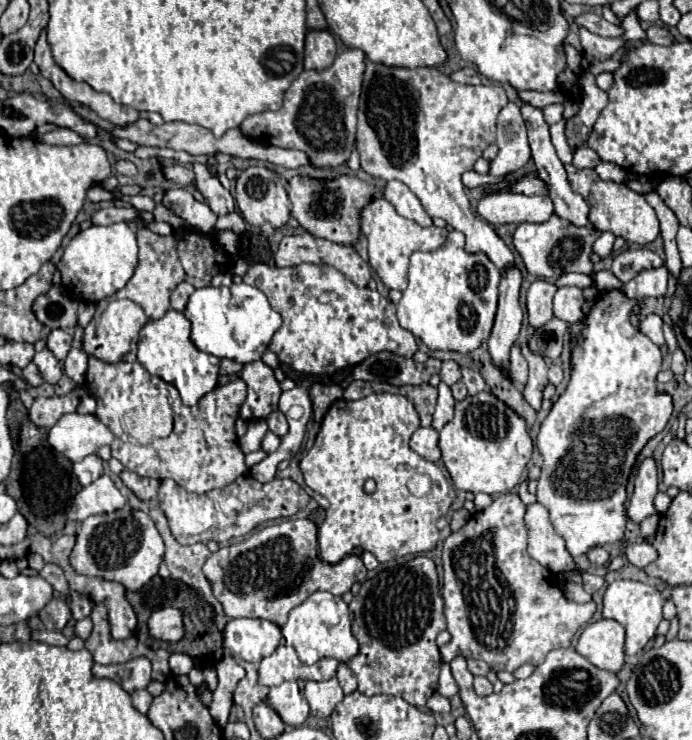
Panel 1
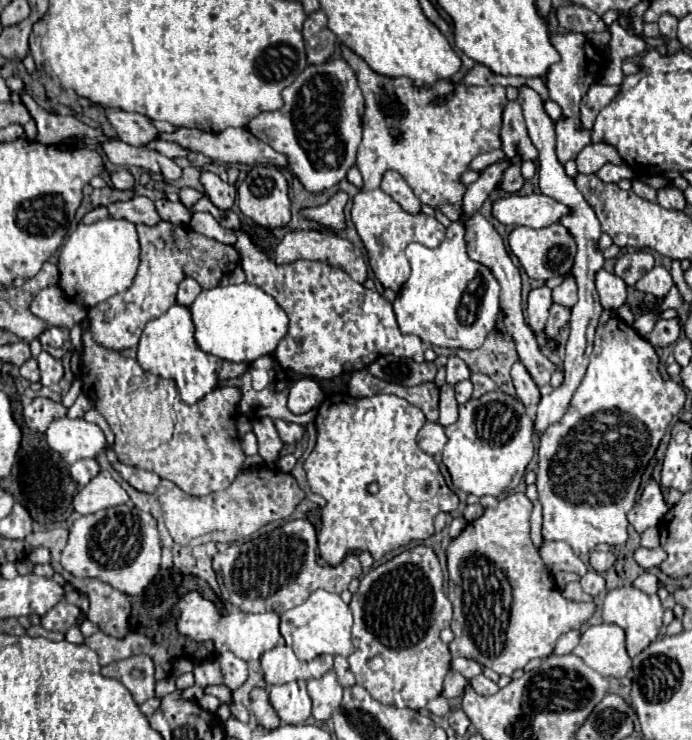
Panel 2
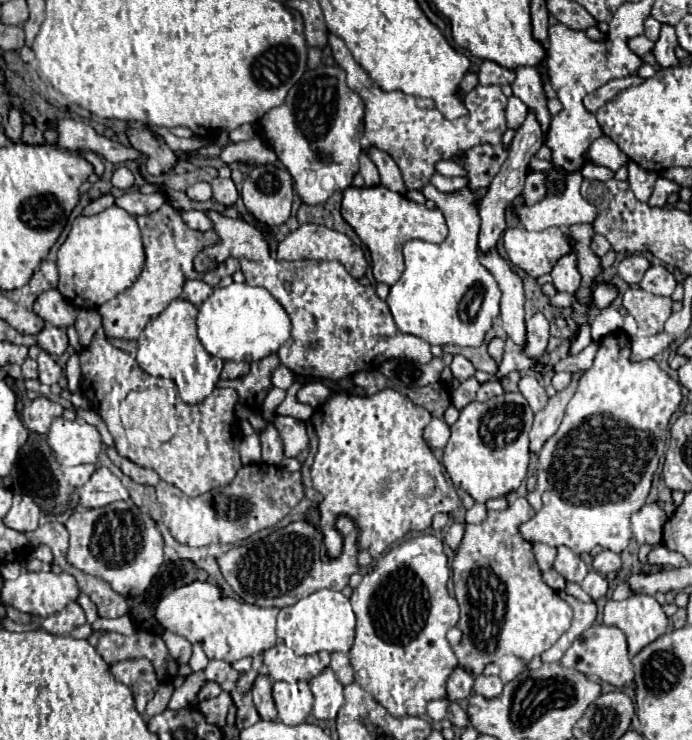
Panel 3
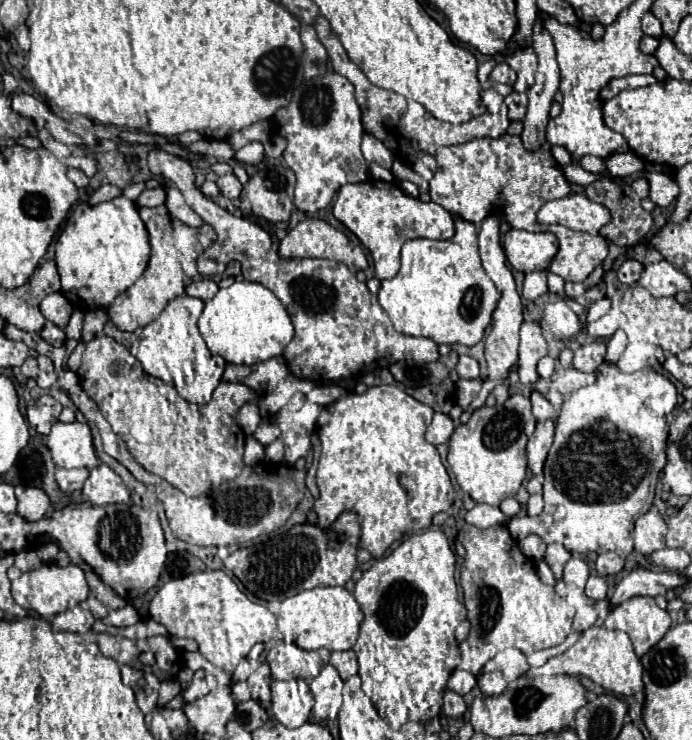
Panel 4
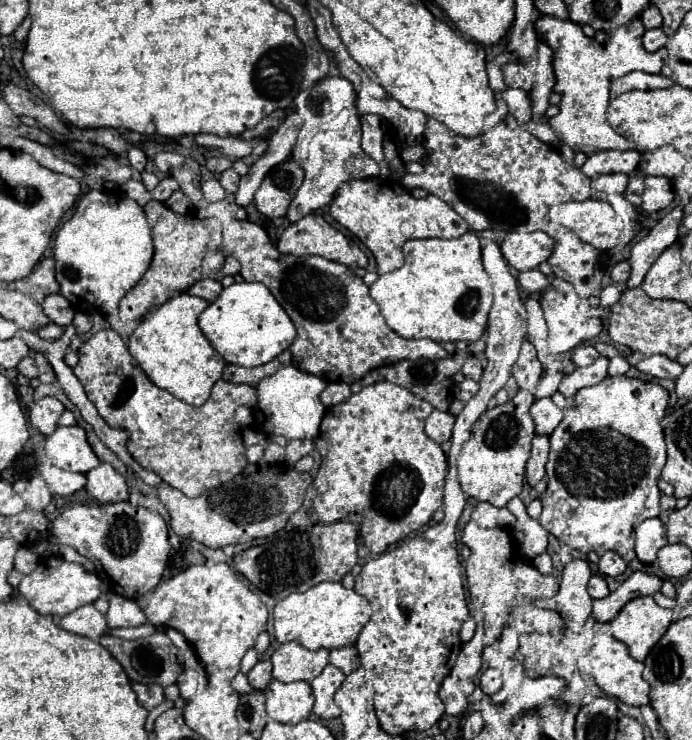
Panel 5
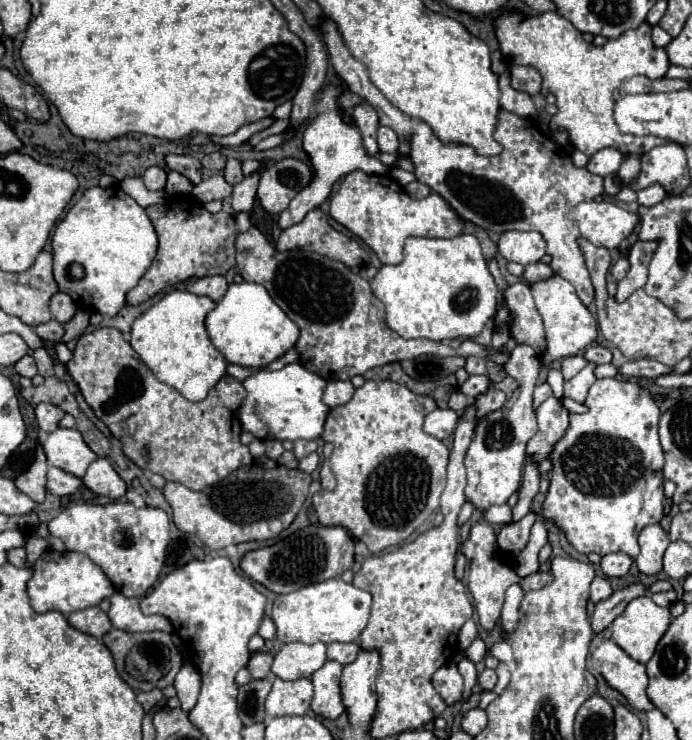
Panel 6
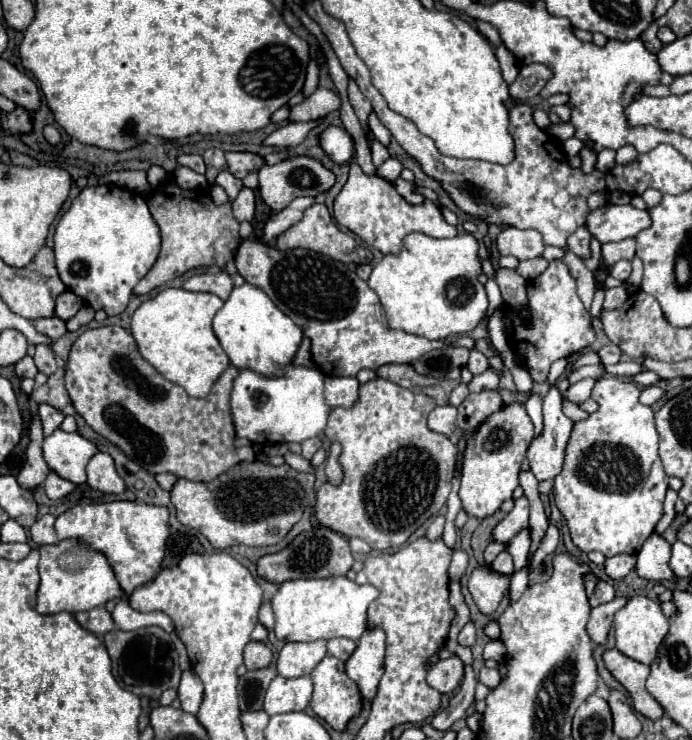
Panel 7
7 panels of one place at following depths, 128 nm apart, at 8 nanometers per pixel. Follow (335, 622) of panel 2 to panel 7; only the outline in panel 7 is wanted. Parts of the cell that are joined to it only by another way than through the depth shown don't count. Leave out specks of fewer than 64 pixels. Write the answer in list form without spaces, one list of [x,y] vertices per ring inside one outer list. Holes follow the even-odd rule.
[[[344,576],[284,582],[272,598],[272,610],[276,616],[274,634],[282,642],[312,642],[320,638],[358,640],[366,630],[368,604],[376,600],[378,594],[380,592],[374,586],[360,586]]]

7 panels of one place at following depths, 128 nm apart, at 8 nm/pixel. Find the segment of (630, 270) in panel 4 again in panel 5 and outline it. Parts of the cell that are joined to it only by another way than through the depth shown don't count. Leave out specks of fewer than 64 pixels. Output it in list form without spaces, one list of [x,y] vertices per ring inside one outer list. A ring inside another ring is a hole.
[[[622,260],[622,262],[614,264],[614,268],[610,272],[610,276],[612,276],[614,282],[626,282],[628,274],[630,274],[630,262],[628,260]]]

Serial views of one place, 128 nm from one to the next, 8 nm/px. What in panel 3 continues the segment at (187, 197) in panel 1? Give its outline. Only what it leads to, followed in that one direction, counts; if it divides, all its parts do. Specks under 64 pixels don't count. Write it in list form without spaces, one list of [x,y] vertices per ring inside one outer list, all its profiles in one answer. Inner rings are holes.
[[[198,182],[198,184],[190,186],[190,188],[186,190],[186,194],[188,194],[188,198],[190,198],[190,200],[206,202],[206,200],[210,200],[210,198],[212,198],[212,188],[210,188],[210,184],[208,184],[208,182]]]

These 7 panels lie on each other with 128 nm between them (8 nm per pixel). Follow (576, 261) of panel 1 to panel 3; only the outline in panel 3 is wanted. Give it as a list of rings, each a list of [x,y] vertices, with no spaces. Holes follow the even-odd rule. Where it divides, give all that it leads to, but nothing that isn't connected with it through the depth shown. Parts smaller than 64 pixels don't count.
[[[520,226],[508,228],[502,240],[510,262],[532,278],[550,274],[554,264],[572,250],[560,228],[548,228],[542,232],[528,232]],[[602,282],[592,294],[593,303],[598,308],[608,308],[618,296],[618,288],[612,282]]]

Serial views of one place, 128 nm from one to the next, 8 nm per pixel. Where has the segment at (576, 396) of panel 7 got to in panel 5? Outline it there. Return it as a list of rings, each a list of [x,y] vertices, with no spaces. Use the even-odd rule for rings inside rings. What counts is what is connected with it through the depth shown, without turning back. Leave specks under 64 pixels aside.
[[[600,356],[594,364],[584,366],[584,368],[576,368],[574,372],[566,374],[566,376],[562,378],[562,382],[560,382],[560,392],[562,392],[566,398],[574,398],[580,388],[598,384],[598,382],[600,382],[602,378],[606,378],[606,376],[608,376],[608,360]]]

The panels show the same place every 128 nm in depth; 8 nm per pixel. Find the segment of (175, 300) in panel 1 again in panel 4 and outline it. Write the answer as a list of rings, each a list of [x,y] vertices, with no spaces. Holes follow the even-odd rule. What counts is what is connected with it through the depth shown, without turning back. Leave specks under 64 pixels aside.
[[[204,278],[204,280],[198,280],[198,282],[192,282],[192,284],[188,284],[188,288],[186,288],[186,294],[188,294],[188,296],[200,298],[202,302],[210,300],[216,292],[218,292],[218,284],[216,284],[214,280],[210,280],[210,278]]]

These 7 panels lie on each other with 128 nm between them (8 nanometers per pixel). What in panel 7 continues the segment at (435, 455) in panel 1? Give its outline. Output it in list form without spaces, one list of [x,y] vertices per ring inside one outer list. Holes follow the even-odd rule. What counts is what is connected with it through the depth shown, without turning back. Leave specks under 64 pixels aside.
[[[436,406],[428,416],[428,428],[432,432],[450,436],[456,428],[456,408],[454,406]]]

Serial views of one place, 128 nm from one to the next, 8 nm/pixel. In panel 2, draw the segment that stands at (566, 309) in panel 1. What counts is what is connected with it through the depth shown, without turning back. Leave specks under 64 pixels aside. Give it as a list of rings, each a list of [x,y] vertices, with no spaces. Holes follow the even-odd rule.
[[[570,276],[566,278],[560,286],[556,286],[552,290],[552,298],[554,298],[554,304],[560,304],[560,306],[566,306],[566,308],[572,308],[576,304],[576,280]]]

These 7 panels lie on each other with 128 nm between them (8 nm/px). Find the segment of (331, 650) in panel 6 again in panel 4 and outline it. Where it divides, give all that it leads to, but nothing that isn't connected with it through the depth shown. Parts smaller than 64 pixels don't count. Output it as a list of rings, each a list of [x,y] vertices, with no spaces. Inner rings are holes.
[[[346,650],[346,652],[332,652],[330,656],[330,664],[338,670],[342,680],[348,680],[350,676],[358,674],[358,662],[356,662],[356,654],[354,650]]]

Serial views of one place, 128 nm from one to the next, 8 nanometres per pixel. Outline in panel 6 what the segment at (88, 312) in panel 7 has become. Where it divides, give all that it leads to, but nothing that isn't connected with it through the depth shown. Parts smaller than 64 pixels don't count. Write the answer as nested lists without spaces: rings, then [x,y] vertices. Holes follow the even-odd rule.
[[[78,310],[78,312],[74,314],[74,318],[64,324],[64,330],[66,330],[66,332],[64,332],[64,336],[62,336],[62,342],[66,344],[66,342],[82,336],[84,330],[88,328],[88,324],[90,324],[88,320],[90,320],[90,314],[88,314],[86,310]]]

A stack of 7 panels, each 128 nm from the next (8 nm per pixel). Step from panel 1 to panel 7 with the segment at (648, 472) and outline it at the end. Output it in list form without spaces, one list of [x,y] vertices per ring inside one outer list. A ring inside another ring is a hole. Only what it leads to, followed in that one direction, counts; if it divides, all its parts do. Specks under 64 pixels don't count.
[[[652,532],[636,554],[638,576],[646,580],[674,580],[668,560],[670,560],[670,544],[656,532]]]

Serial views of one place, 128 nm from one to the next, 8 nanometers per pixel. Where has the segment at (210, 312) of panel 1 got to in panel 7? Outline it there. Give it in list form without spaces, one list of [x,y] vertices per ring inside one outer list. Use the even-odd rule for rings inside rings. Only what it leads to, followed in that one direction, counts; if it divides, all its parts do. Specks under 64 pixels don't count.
[[[244,282],[240,288],[232,290],[230,298],[216,312],[216,316],[212,320],[212,328],[214,328],[214,334],[220,342],[220,346],[228,354],[230,364],[236,366],[238,370],[252,368],[254,372],[280,372],[280,368],[284,368],[284,364],[292,362],[292,358],[296,356],[298,346],[302,342],[302,330],[280,308],[276,308],[276,304],[268,298],[268,294],[262,288],[252,286],[248,282]]]

